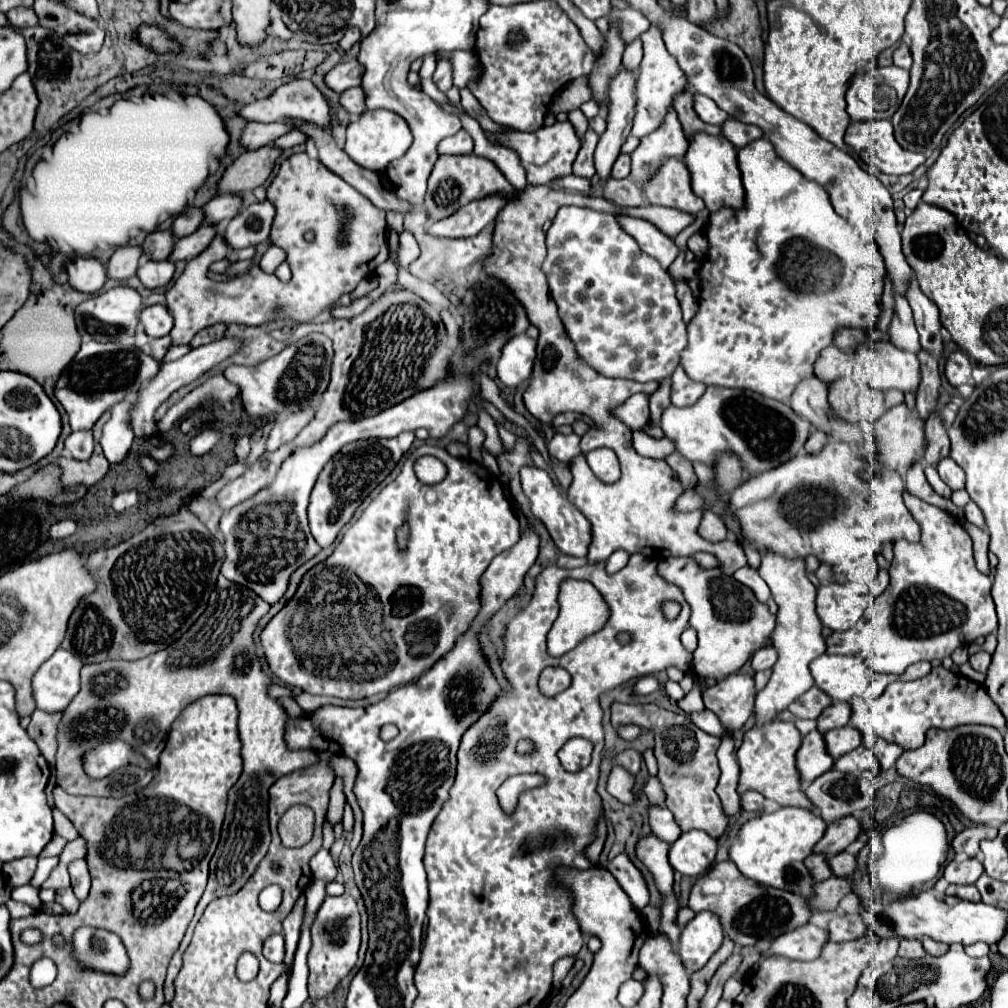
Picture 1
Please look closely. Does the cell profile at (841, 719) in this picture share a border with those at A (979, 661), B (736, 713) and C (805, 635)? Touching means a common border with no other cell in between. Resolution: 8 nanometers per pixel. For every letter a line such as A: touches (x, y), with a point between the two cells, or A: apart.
A: apart
B: apart
C: apart

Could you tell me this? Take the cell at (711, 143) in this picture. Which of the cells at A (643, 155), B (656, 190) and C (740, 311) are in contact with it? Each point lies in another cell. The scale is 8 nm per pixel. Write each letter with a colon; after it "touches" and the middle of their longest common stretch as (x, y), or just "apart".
A: touches (686, 148)
B: touches (691, 185)
C: touches (741, 184)

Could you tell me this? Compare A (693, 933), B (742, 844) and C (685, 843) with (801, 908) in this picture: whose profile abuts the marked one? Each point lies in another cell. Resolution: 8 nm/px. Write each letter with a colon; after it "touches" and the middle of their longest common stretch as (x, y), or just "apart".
A: touches (717, 918)
B: touches (764, 884)
C: touches (705, 871)

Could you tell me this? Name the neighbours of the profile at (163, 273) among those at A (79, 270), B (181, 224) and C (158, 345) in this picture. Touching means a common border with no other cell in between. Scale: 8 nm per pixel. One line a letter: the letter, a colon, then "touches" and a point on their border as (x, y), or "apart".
A: apart
B: apart
C: apart

